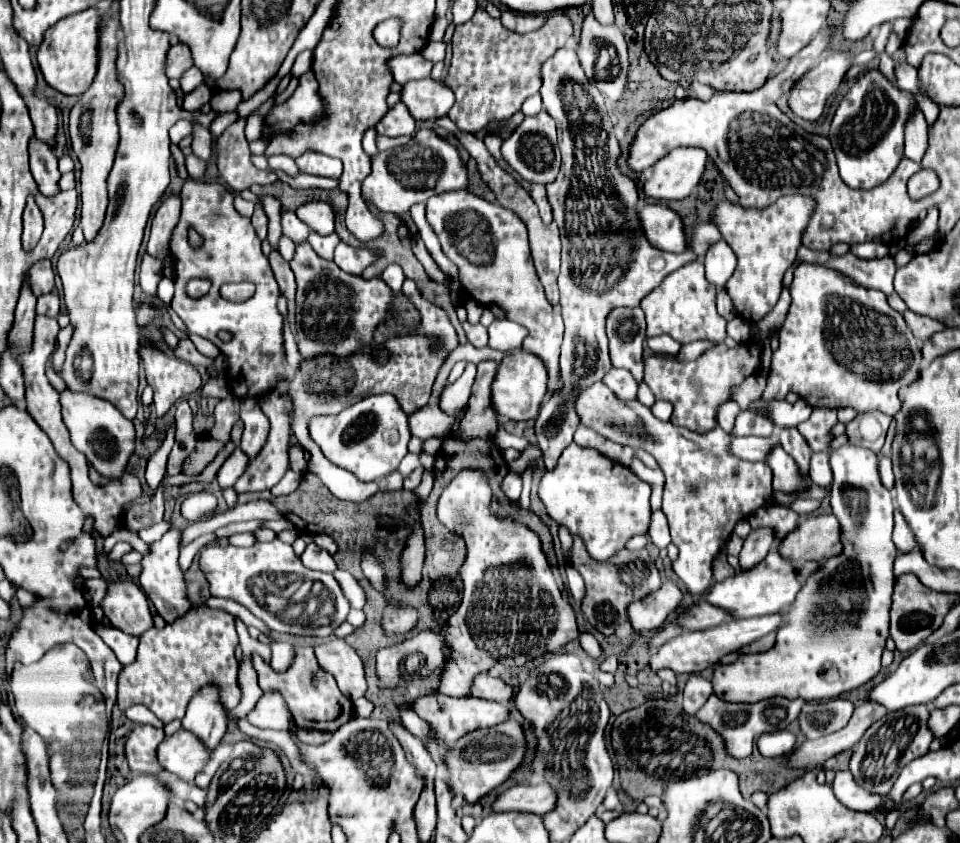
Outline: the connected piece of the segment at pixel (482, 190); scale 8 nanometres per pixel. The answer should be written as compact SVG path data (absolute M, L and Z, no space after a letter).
M468 163L468 171L470 171L470 185L468 185L468 191L474 191L476 195L488 199L488 201L494 201L494 193L488 189L488 185L482 181L476 165Z

